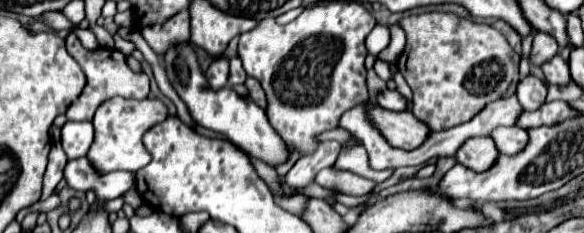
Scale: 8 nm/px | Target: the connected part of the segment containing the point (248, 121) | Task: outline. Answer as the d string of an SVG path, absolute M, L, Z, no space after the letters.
M189 44L171 48L163 56L163 64L167 68L169 80L175 86L175 90L179 86L179 96L187 104L187 108L189 108L195 122L199 122L201 126L205 126L205 128L209 128L213 132L225 134L235 146L239 146L251 158L263 160L269 166L279 166L279 164L285 164L289 160L291 154L287 150L287 144L273 130L273 126L269 124L267 114L265 114L263 108L259 108L251 98L237 96L231 88L221 88L217 92L207 88L205 76L201 74L199 64L197 64L197 56L195 56L195 52L193 52L193 48Z

